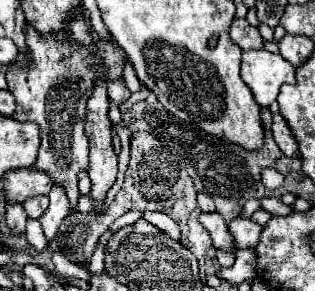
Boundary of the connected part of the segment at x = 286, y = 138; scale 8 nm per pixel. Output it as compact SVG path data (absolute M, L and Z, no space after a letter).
M274 113L272 135L274 135L276 145L282 149L282 153L286 157L296 157L298 155L298 145L294 141L294 135L290 133L290 127L286 125L286 121L284 121L284 117L280 113Z

